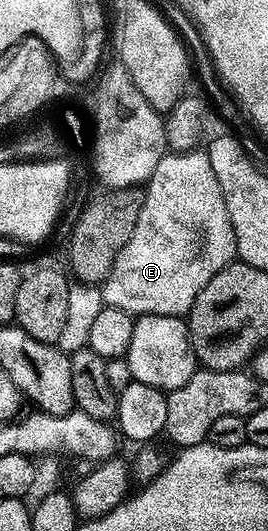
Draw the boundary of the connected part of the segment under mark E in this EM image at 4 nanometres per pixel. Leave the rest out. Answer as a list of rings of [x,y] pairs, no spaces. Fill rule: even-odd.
[[[169,151],[147,180],[134,234],[130,234],[130,242],[126,242],[122,254],[118,254],[110,274],[104,279],[104,303],[109,308],[131,312],[133,317],[150,314],[187,317],[188,311],[194,306],[194,298],[202,294],[202,286],[206,286],[206,282],[210,282],[218,270],[236,259],[234,226],[230,226],[230,214],[226,210],[218,178],[214,178],[214,170],[210,170],[207,151]]]

